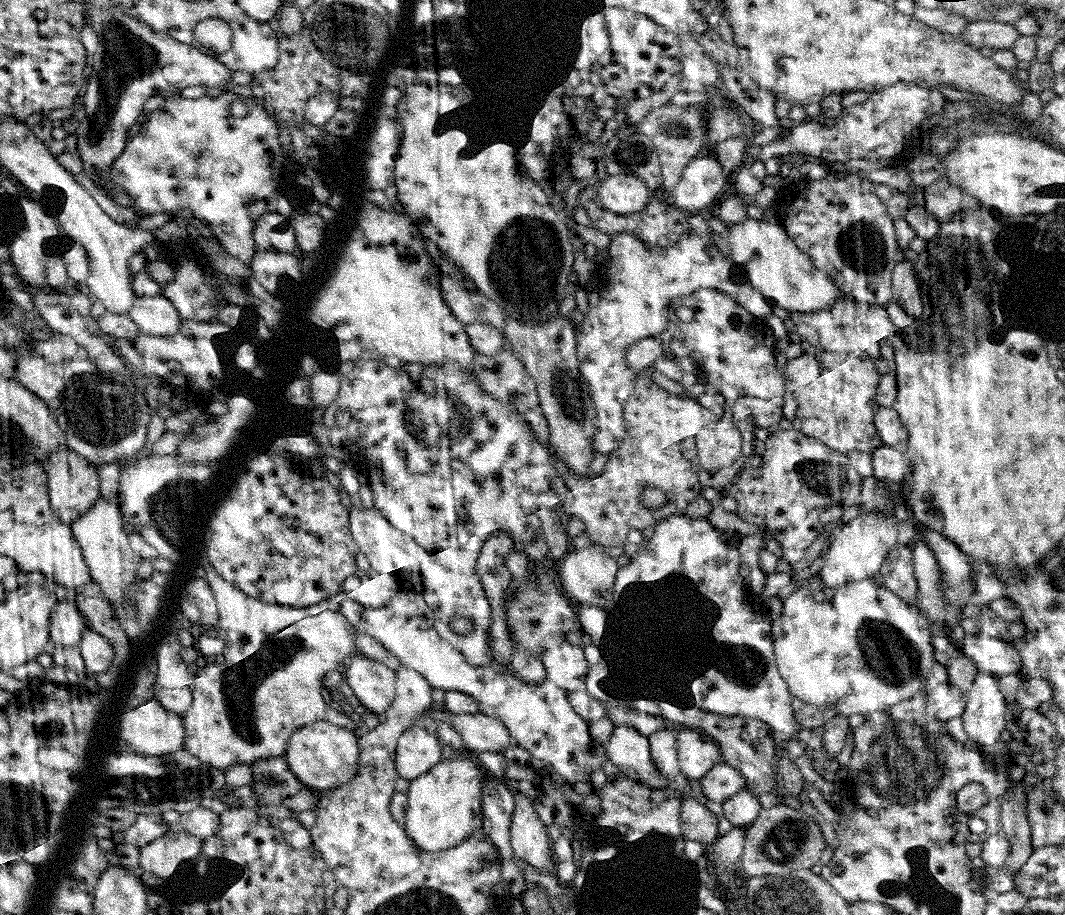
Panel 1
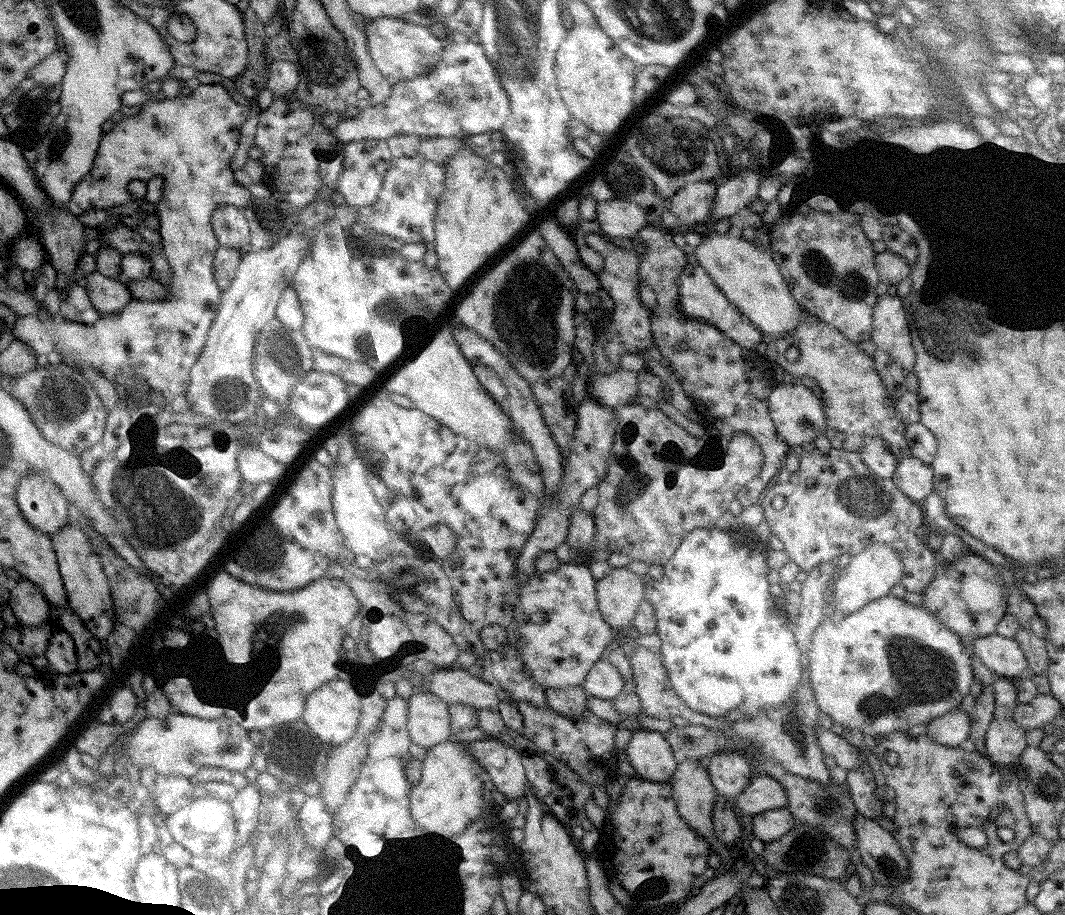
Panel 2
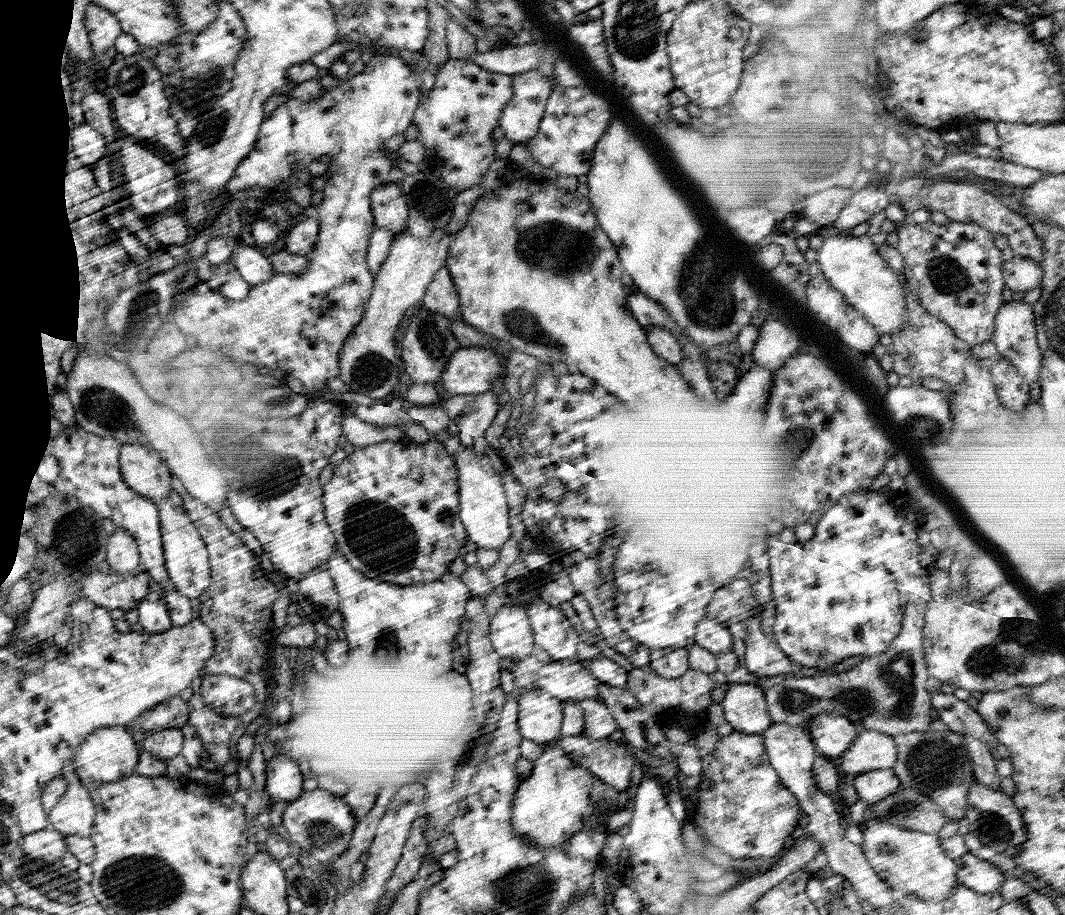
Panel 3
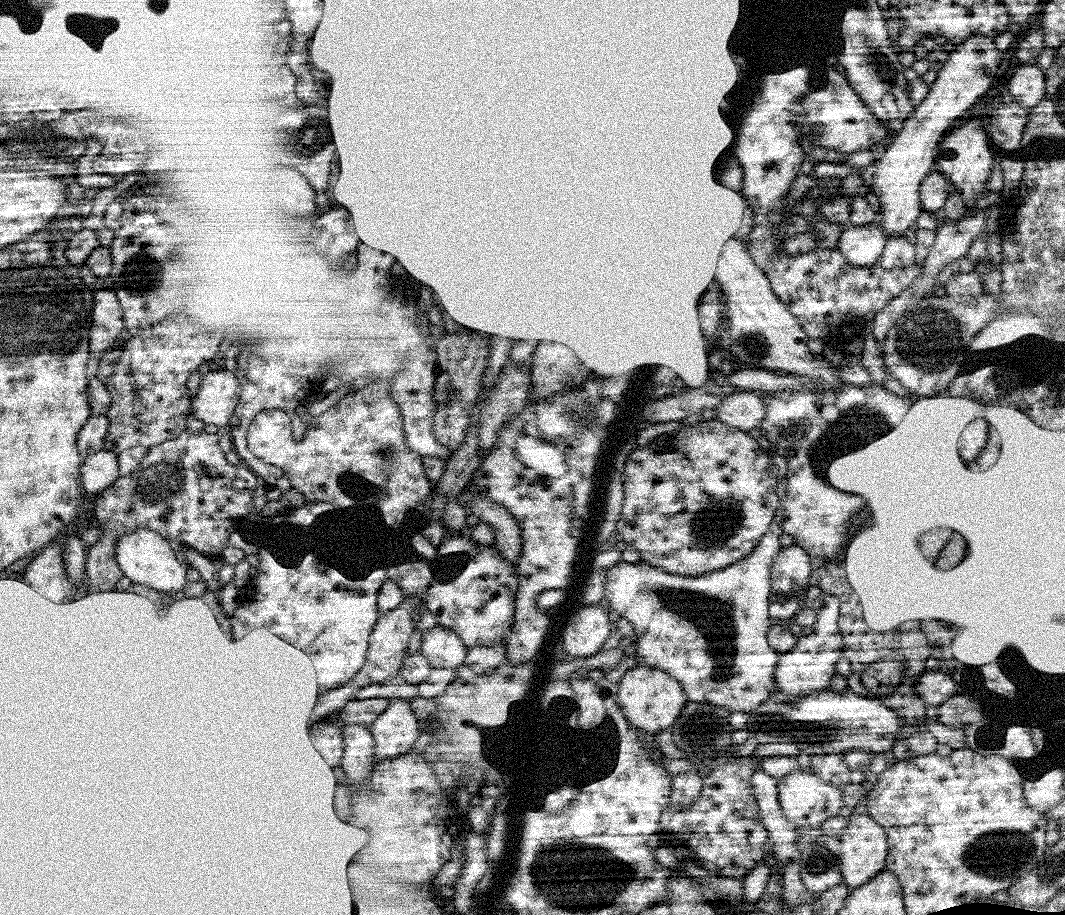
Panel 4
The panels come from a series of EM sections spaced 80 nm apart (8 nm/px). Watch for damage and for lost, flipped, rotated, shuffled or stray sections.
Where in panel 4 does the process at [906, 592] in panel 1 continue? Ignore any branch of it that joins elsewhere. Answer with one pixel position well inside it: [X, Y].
[183, 491]

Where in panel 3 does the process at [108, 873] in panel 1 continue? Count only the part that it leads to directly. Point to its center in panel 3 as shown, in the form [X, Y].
[264, 888]

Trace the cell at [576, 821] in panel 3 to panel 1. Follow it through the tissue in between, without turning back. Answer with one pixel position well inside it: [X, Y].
[445, 807]

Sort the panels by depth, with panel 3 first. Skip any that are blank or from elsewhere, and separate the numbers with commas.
3, 2, 4, 1

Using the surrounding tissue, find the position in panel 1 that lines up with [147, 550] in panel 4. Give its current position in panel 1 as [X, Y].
[850, 551]

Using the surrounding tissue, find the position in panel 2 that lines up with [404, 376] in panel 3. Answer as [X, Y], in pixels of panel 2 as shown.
[264, 400]

